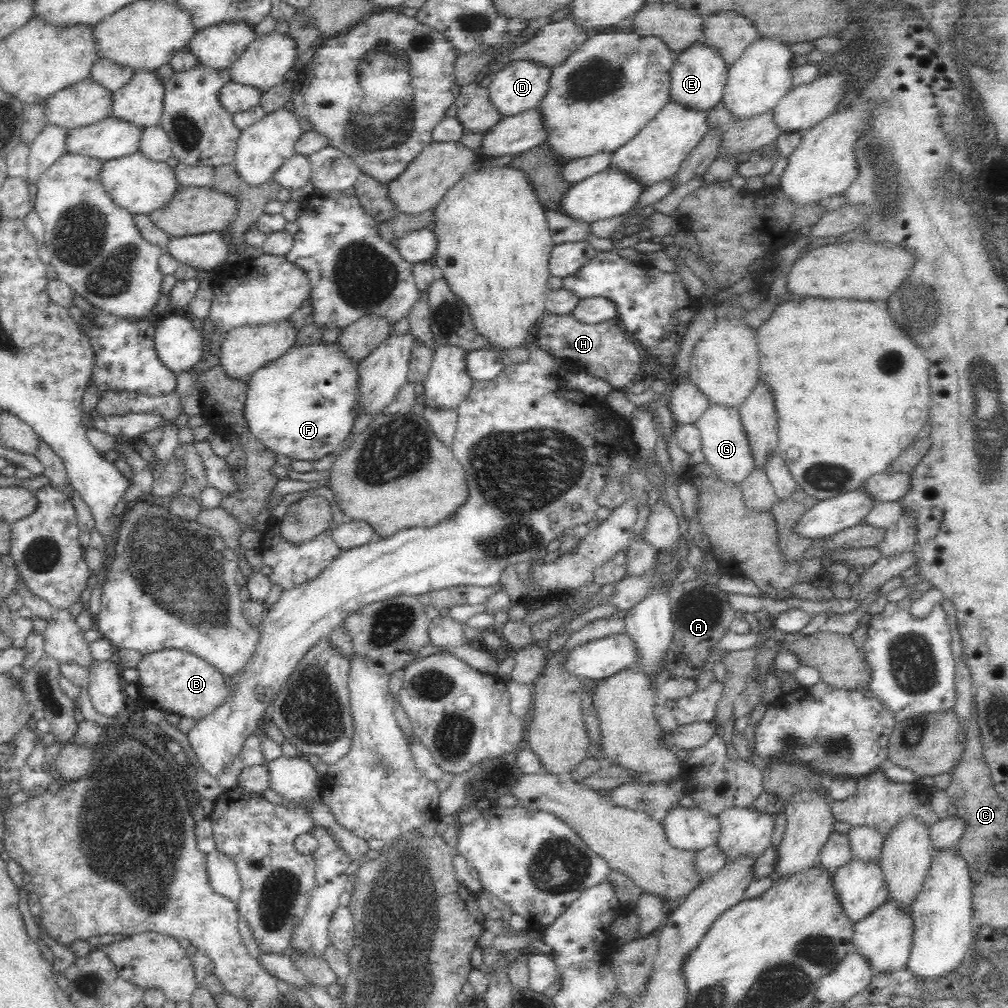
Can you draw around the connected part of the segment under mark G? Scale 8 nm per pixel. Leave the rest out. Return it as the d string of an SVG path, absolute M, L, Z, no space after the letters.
M711 403L695 425L701 436L700 449L704 455L704 461L712 467L718 480L740 486L741 482L753 471L754 463L752 463L752 451L750 451L744 427L740 422L739 409Z

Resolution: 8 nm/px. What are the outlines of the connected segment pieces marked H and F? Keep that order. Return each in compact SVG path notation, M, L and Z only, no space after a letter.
M546 313L542 316L534 340L536 348L547 350L558 362L566 361L579 370L610 383L623 390L636 382L644 373L644 358L640 346L622 330L618 320L612 319L594 324L578 322L572 315Z
M336 342L290 348L245 380L243 415L249 431L273 453L290 459L312 462L326 454L337 455L350 445L346 438L356 419L356 366Z

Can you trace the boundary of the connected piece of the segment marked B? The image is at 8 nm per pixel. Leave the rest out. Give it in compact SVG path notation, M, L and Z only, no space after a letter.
M180 649L150 652L142 655L135 669L138 671L138 696L146 700L145 704L168 714L177 714L180 718L203 719L223 705L229 695L228 678L207 660L191 652Z

